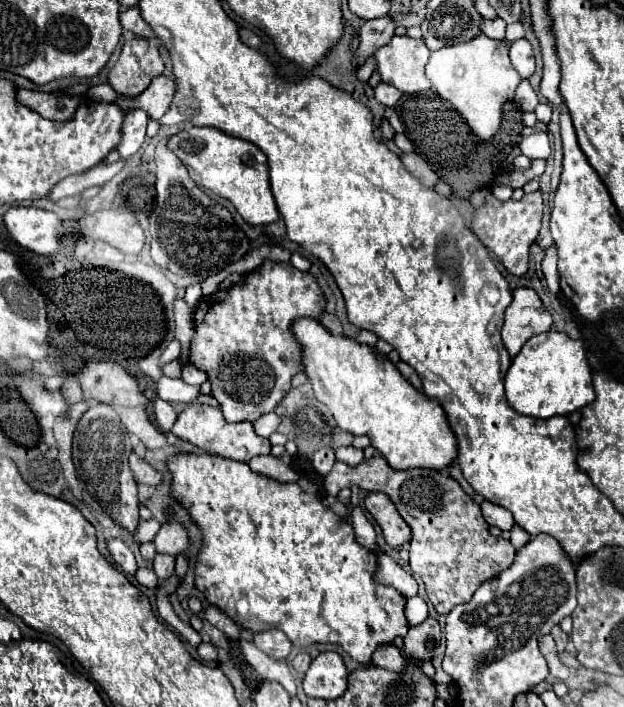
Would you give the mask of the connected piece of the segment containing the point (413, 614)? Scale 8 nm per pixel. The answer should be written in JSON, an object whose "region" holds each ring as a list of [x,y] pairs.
{"region":[[[410,597],[406,603],[406,619],[410,625],[418,625],[428,617],[428,607],[420,597]]]}

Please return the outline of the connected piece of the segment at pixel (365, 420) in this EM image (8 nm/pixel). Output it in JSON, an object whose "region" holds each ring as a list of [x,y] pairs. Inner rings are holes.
{"region":[[[298,319],[294,323],[294,335],[304,345],[304,373],[308,375],[316,399],[322,401],[326,407],[330,407],[336,423],[340,429],[352,433],[352,435],[366,435],[372,441],[372,447],[388,461],[394,469],[432,469],[432,471],[444,471],[448,469],[456,457],[458,457],[458,441],[454,437],[454,431],[448,423],[448,417],[442,409],[442,405],[436,399],[426,397],[424,393],[416,391],[388,361],[386,355],[378,353],[374,347],[366,347],[356,343],[350,337],[334,337],[322,323],[314,319]]]}

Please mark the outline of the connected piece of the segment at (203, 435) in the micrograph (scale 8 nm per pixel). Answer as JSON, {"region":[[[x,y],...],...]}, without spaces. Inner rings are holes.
{"region":[[[192,405],[192,407],[186,407],[174,427],[172,427],[172,433],[196,447],[206,447],[206,449],[212,449],[216,451],[220,457],[228,457],[228,459],[234,459],[234,461],[244,461],[248,463],[252,457],[256,455],[268,455],[270,453],[270,441],[256,435],[254,429],[252,429],[252,423],[228,423],[224,417],[222,417],[222,411],[216,409],[216,407],[210,407],[210,405]]]}

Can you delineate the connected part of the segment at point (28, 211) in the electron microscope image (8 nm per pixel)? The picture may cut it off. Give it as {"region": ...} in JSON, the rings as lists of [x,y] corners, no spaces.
{"region":[[[10,207],[4,215],[4,225],[20,247],[38,255],[58,253],[62,221],[56,213],[36,207]]]}

